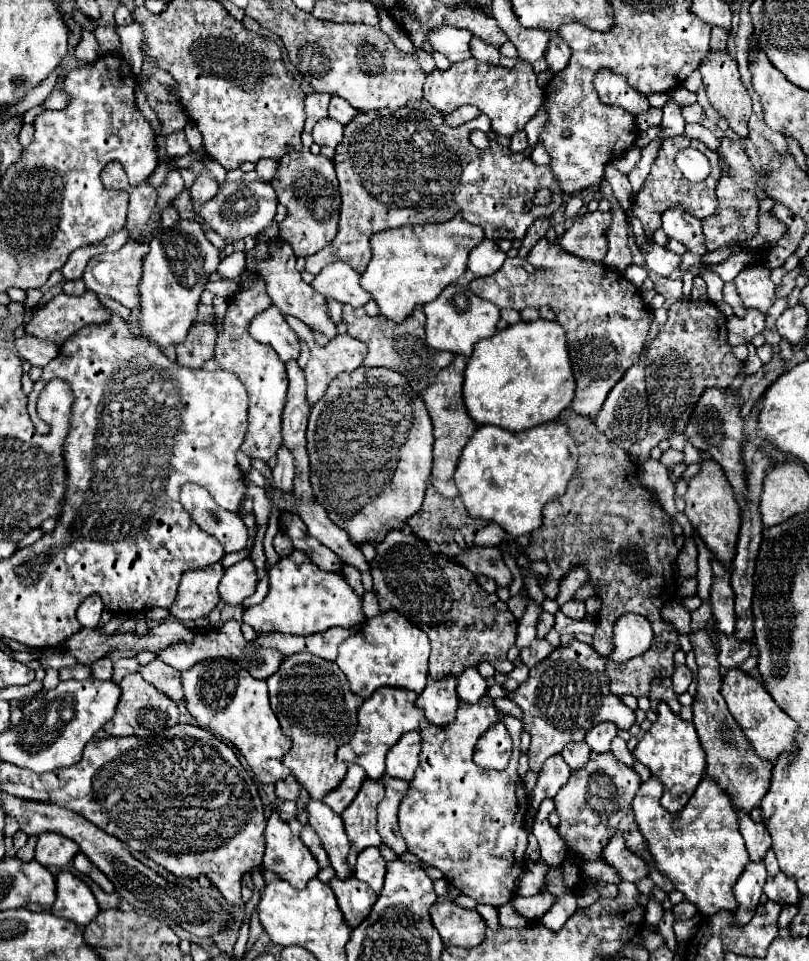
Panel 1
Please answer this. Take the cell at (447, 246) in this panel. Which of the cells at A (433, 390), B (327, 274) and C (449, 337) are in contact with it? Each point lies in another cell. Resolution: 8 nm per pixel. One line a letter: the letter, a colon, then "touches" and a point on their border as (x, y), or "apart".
A: apart
B: touches (364, 287)
C: touches (439, 294)

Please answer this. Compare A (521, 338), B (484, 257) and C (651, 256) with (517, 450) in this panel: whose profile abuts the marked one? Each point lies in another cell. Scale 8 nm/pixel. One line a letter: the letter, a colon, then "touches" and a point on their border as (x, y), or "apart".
A: touches (513, 430)
B: apart
C: apart

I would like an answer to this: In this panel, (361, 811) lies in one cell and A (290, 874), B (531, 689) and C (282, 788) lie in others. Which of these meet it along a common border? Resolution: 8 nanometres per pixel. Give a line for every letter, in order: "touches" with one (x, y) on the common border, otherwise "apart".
A: apart
B: apart
C: apart

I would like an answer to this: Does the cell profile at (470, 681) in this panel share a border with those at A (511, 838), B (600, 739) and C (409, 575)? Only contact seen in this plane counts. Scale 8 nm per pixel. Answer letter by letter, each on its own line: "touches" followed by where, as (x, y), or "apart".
A: touches (472, 702)
B: apart
C: touches (464, 670)

